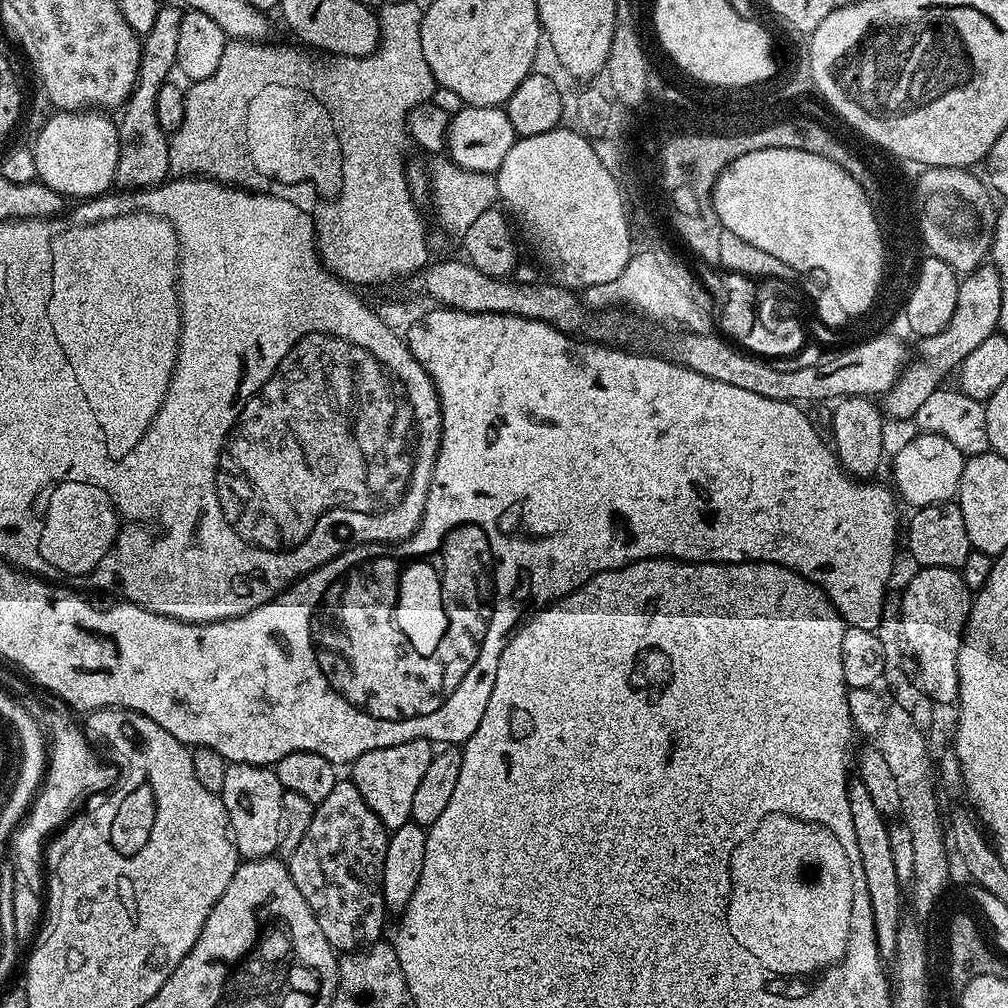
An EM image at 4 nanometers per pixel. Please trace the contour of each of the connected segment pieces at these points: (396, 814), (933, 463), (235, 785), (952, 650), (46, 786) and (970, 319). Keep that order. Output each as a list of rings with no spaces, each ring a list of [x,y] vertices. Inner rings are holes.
[[[411,740],[402,742],[398,746],[370,750],[351,761],[352,784],[358,786],[358,794],[366,798],[366,806],[370,806],[374,814],[378,814],[385,828],[391,830],[411,821],[410,805],[414,802],[414,793],[418,791],[418,785],[422,782],[433,755],[433,741]]]
[[[917,433],[894,458],[894,488],[912,508],[949,503],[958,493],[966,456],[944,436]]]
[[[229,763],[226,782],[222,782],[222,790],[218,795],[226,806],[228,827],[236,842],[236,851],[241,857],[261,860],[263,856],[271,856],[279,849],[284,794],[282,782],[278,782],[271,767],[262,764]]]
[[[920,568],[914,578],[910,579],[910,584],[903,588],[900,634],[911,659],[912,656],[916,659],[916,668],[920,671],[919,688],[937,705],[950,706],[958,698],[958,650],[962,646],[964,627],[968,625],[973,599],[974,594],[968,589],[966,582],[962,582],[959,571],[955,568]]]
[[[67,711],[64,712],[52,712],[48,716],[52,736],[50,732],[50,755],[46,760],[44,778],[10,839],[12,865],[20,866],[20,872],[24,872],[24,880],[28,880],[28,884],[42,884],[46,872],[46,849],[52,837],[93,799],[91,796],[95,792],[107,793],[115,785],[118,775],[111,763],[103,764],[96,757],[97,749],[88,743],[83,727],[77,721],[75,724],[67,716]]]
[[[985,262],[961,279],[958,302],[954,306],[954,314],[947,326],[938,334],[919,337],[917,344],[920,345],[917,346],[916,352],[920,357],[916,361],[913,359],[900,373],[890,391],[884,393],[883,411],[896,420],[911,421],[922,402],[945,383],[944,375],[947,372],[955,373],[966,358],[966,354],[970,354],[970,350],[982,346],[986,338],[997,335],[1001,310],[1002,278],[995,264]]]

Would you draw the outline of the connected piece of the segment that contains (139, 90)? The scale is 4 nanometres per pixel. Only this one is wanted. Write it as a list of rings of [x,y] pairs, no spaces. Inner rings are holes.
[[[168,3],[161,6],[150,34],[142,38],[138,78],[128,96],[128,101],[118,112],[120,149],[116,167],[116,184],[124,190],[154,188],[158,184],[165,183],[170,176],[169,133],[165,132],[162,122],[158,122],[158,90],[162,90],[162,86],[169,83],[171,76],[168,75],[177,71],[175,55],[179,27],[182,26],[184,16],[184,12],[177,8]]]

